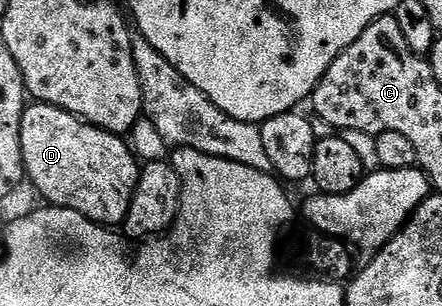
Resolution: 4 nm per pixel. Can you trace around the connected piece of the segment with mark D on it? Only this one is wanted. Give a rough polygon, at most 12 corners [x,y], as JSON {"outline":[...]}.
{"outline":[[35,101],[26,178],[50,206],[104,225],[129,213],[126,138]]}

